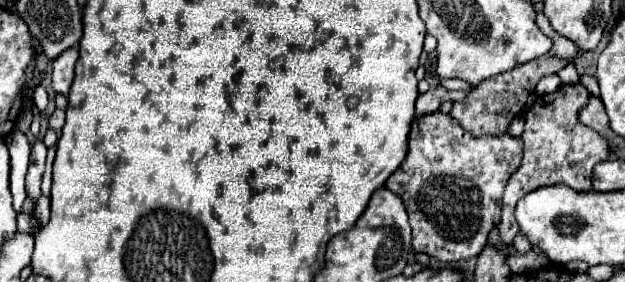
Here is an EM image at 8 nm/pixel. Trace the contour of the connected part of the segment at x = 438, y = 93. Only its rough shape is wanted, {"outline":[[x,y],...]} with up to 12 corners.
{"outline":[[436,86],[416,100],[416,116],[436,112],[446,100],[464,100],[469,91]]}

